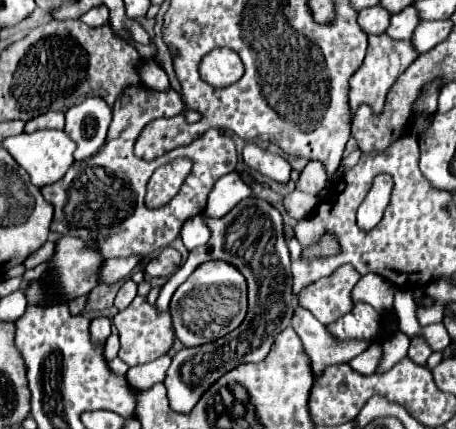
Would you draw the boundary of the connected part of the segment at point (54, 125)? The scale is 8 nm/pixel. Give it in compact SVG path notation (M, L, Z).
M45 113L45 115L39 115L37 119L27 121L25 125L27 133L39 131L39 129L63 129L63 113Z

